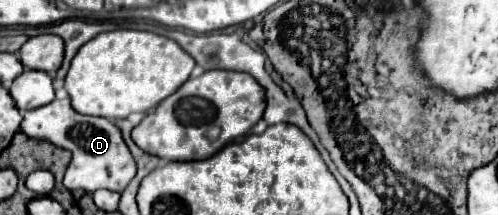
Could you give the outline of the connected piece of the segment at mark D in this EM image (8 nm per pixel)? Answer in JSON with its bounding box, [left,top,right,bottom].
[21,98,137,192]

